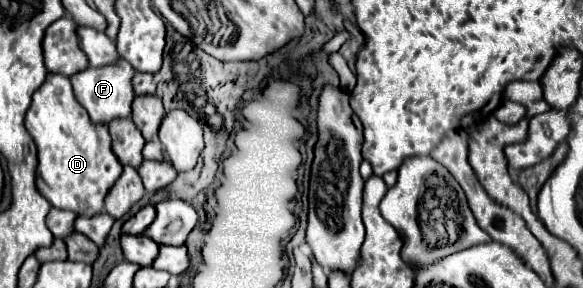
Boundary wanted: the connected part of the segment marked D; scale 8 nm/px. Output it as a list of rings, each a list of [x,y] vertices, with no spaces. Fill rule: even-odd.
[[[50,73],[46,77],[46,83],[34,93],[32,107],[26,115],[26,129],[32,135],[36,147],[38,147],[38,169],[36,169],[36,185],[40,193],[58,209],[74,211],[76,215],[92,217],[96,213],[102,213],[104,209],[104,197],[114,187],[116,179],[122,173],[122,165],[116,159],[116,155],[110,149],[110,135],[108,127],[94,125],[88,115],[84,115],[84,107],[76,103],[76,97],[72,95],[72,85],[68,83],[68,77]]]

